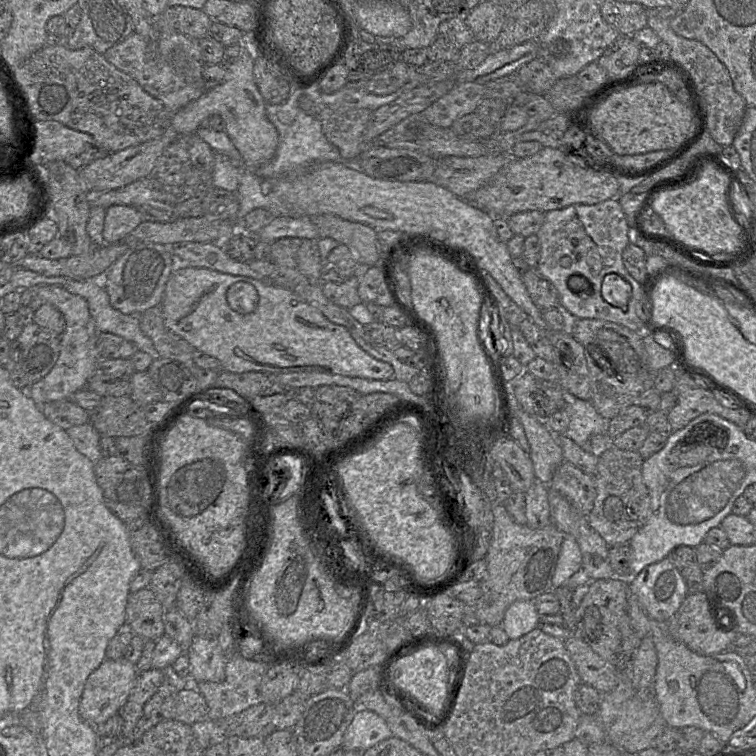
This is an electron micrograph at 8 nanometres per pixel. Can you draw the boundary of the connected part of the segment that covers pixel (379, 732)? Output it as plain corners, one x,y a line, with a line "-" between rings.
358,708
345,731
341,748
363,752
391,736
388,724
380,715

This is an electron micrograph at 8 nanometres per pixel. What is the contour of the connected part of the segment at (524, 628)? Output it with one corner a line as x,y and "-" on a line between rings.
534,599
519,600
507,608
501,626
509,639
515,640
537,628
538,620

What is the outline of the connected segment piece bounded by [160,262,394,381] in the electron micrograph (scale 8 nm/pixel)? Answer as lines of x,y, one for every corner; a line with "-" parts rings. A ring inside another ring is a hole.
177,262
177,268
169,277
163,298
160,304
167,327
177,335
185,339
196,350
210,355
219,360
222,371
232,373
262,372
266,374
287,374
299,372
322,372
346,377
357,377
368,380
384,381
394,378
394,370
388,363
377,360
365,352
352,338
348,330
342,326
330,322
316,307
307,303
293,291
278,286
273,282
255,280
250,277
221,273
207,268
195,268
181,266

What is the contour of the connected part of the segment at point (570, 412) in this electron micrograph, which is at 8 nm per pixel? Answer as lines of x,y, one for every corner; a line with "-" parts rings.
564,390
564,411
568,418
566,436
589,451
589,440
593,435
607,434
607,421
589,400
579,399

